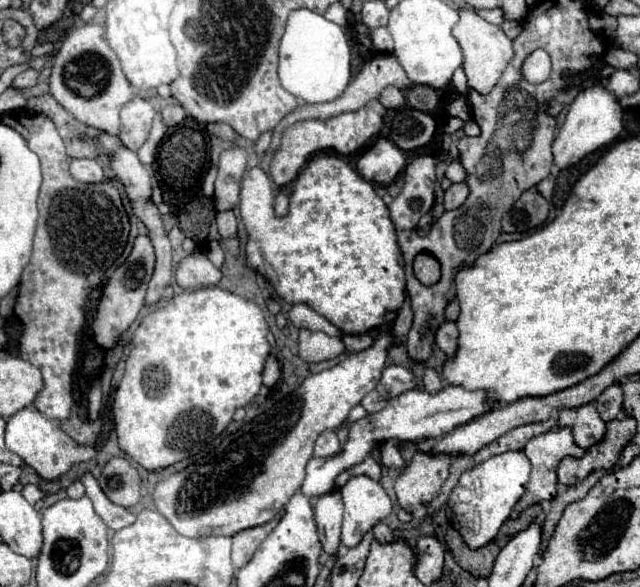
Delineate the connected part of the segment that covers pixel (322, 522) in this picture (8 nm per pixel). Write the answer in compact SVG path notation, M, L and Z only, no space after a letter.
M337 489L319 495L315 503L315 521L323 551L327 555L337 553L341 543L341 521L343 521L343 501Z

